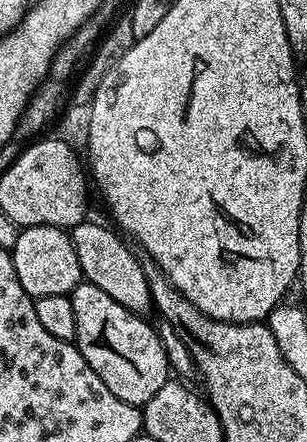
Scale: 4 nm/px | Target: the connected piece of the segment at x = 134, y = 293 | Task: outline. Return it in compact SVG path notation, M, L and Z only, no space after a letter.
M85 219L69 231L73 251L77 251L77 263L81 263L83 281L93 283L93 287L101 287L101 291L105 291L109 299L117 299L117 303L121 303L121 307L129 311L140 315L152 312L149 283L145 279L142 260L138 256L135 258L136 250L114 228L106 229L105 226L91 220Z

